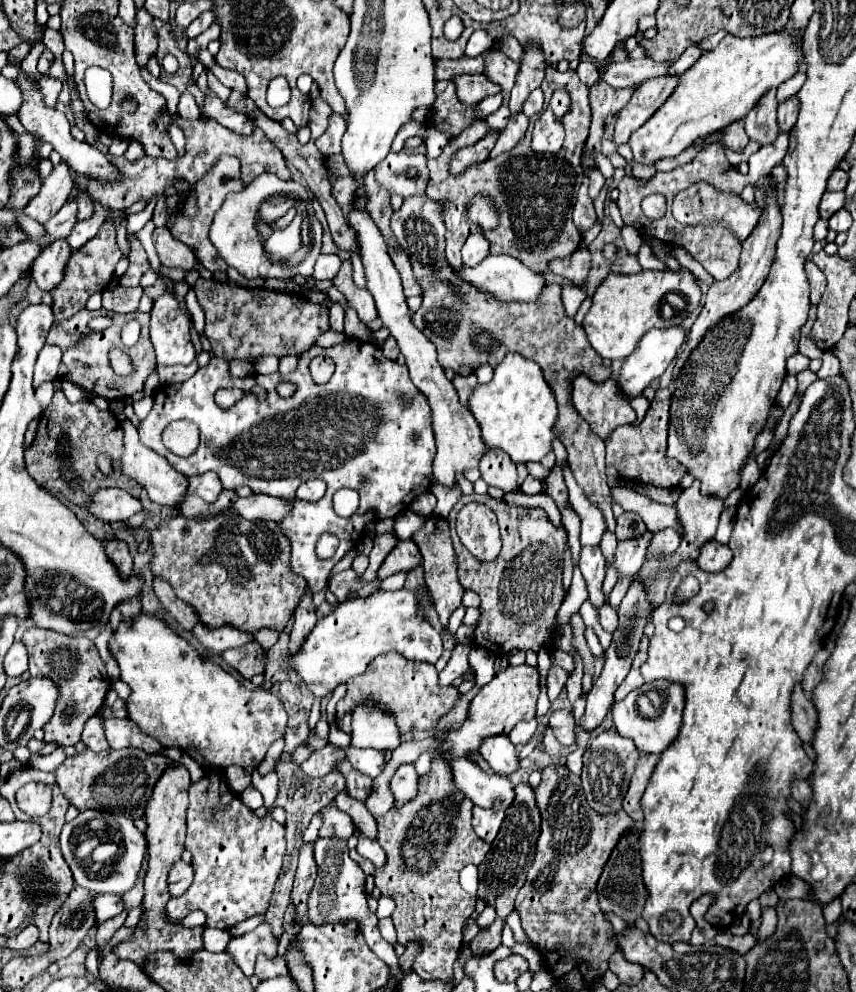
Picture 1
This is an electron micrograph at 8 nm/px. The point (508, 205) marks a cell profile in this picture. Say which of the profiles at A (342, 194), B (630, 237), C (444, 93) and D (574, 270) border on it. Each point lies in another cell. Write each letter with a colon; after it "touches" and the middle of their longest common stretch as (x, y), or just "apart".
A: apart
B: apart
C: touches (464, 129)
D: touches (560, 257)

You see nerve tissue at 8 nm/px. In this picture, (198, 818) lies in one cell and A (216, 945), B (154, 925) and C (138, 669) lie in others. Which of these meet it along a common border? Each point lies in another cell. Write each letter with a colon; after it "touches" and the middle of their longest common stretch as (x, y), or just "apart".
A: touches (216, 928)
B: touches (185, 816)
C: touches (214, 767)

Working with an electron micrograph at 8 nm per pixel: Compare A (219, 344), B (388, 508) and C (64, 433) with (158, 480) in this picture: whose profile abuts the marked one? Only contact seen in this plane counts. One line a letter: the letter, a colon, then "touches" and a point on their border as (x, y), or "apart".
A: apart
B: touches (160, 454)
C: touches (120, 460)

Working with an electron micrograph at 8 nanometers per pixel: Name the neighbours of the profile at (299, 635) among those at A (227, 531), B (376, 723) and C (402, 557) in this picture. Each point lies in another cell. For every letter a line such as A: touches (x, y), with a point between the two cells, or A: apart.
A: touches (298, 601)
B: apart
C: apart

